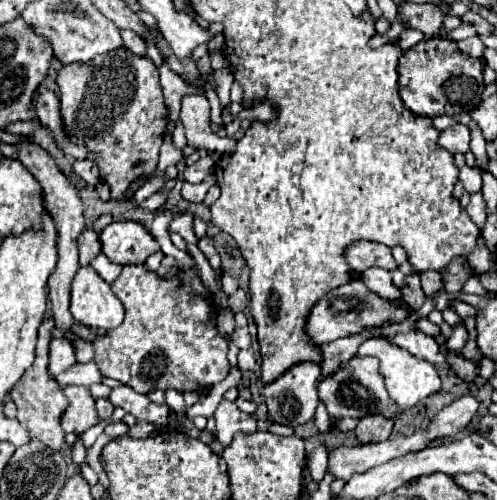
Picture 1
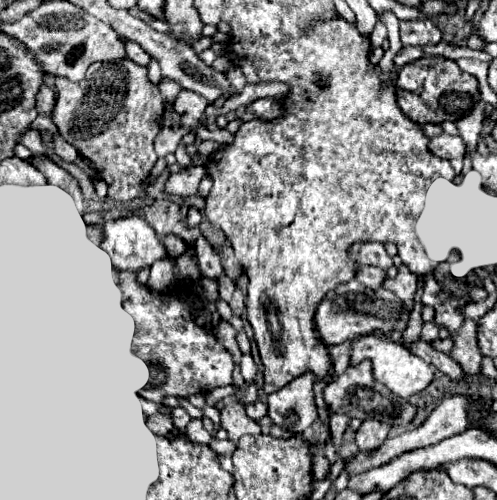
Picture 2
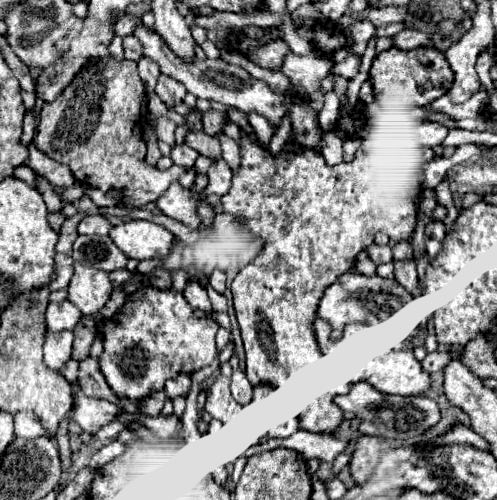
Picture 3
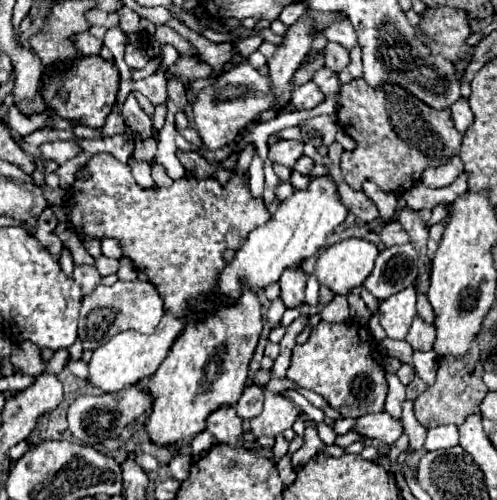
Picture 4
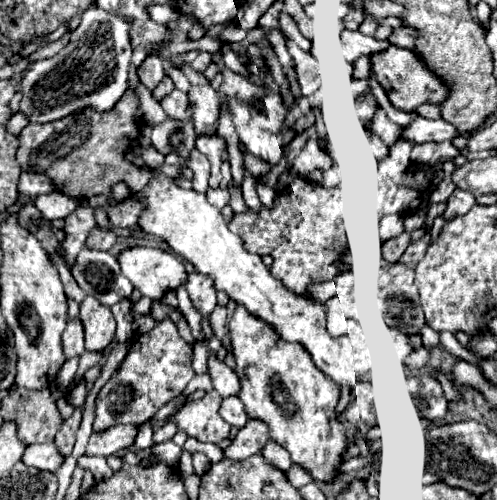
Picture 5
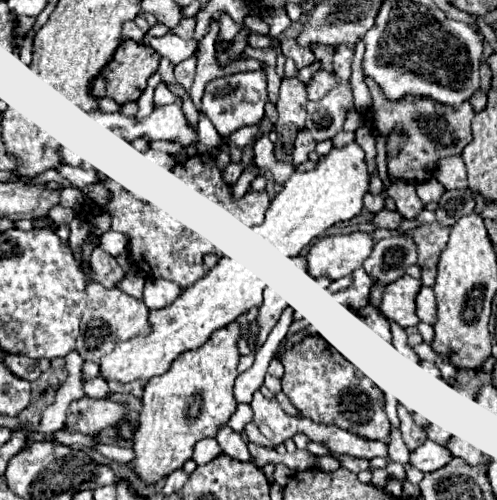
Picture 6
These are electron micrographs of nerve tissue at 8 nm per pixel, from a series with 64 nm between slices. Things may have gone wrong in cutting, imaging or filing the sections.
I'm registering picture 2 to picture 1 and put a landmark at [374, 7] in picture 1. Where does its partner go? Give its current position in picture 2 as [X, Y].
[381, 19]

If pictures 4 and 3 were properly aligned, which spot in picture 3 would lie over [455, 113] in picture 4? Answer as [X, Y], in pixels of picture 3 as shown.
[33, 111]

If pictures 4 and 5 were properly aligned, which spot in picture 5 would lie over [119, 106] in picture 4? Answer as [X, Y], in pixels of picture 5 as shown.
[383, 91]

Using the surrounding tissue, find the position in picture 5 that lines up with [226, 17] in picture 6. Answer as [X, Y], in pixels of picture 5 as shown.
[267, 12]

